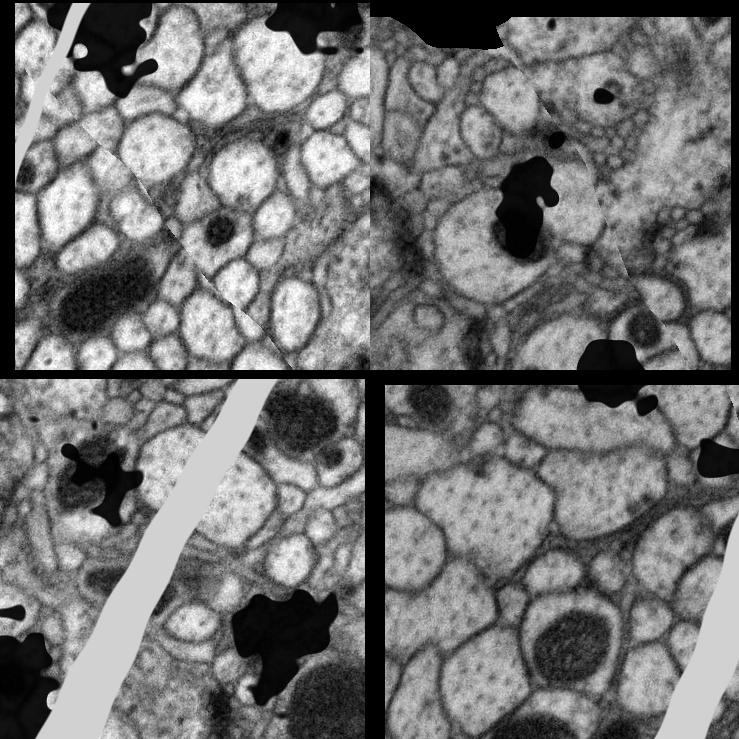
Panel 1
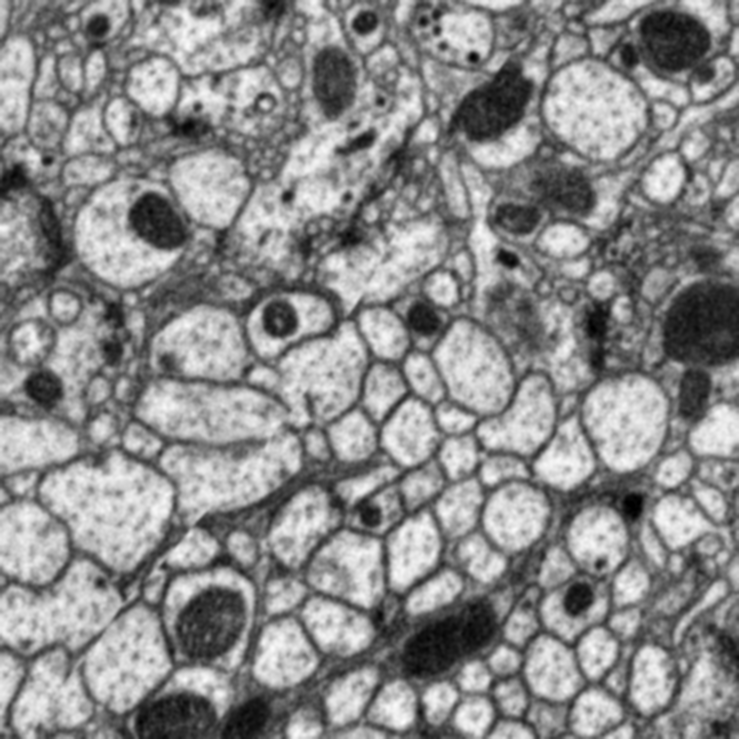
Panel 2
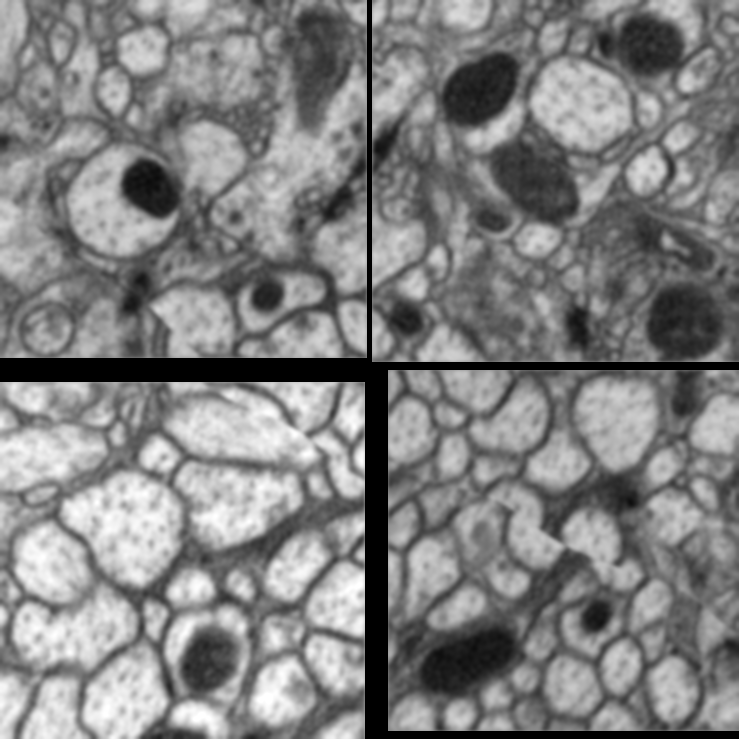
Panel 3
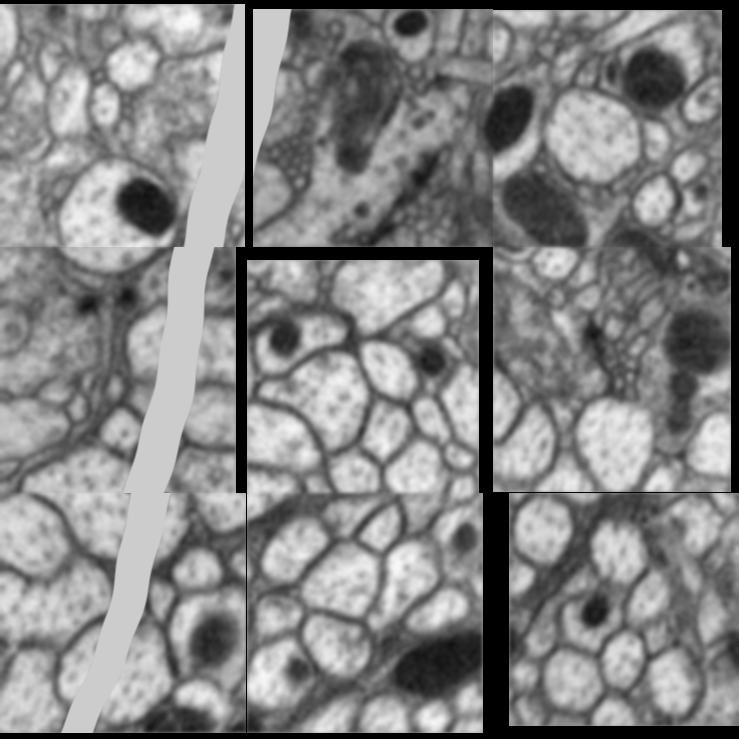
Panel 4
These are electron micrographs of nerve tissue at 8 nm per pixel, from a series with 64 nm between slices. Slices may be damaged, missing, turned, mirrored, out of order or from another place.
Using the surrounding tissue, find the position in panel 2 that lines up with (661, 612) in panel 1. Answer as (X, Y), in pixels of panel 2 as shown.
(296, 584)

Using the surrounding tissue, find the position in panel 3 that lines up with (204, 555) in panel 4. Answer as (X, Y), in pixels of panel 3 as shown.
(197, 577)

